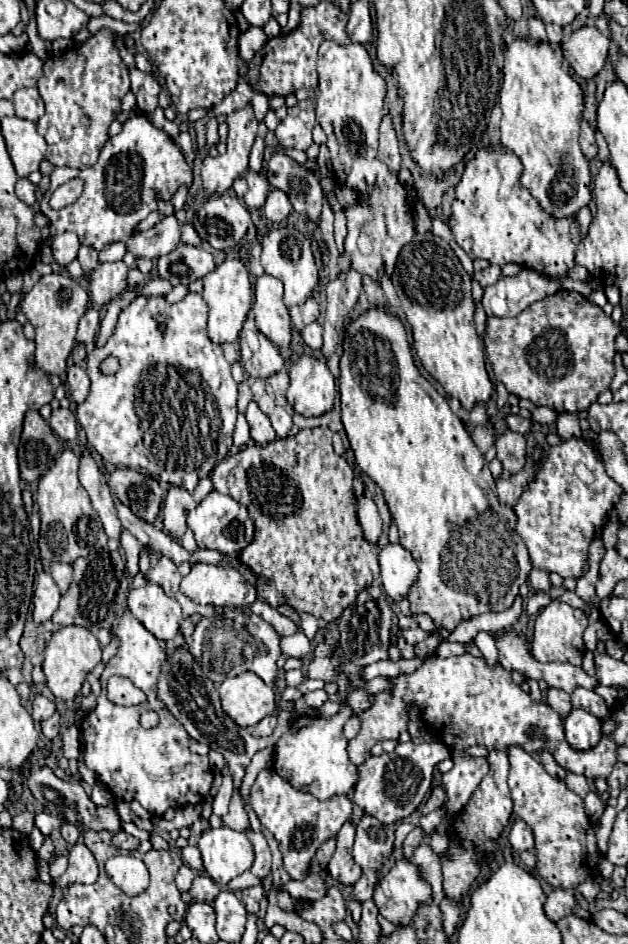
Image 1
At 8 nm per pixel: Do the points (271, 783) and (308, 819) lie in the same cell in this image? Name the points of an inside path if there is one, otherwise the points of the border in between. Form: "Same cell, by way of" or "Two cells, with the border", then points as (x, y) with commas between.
Same cell, by way of (294, 799)

